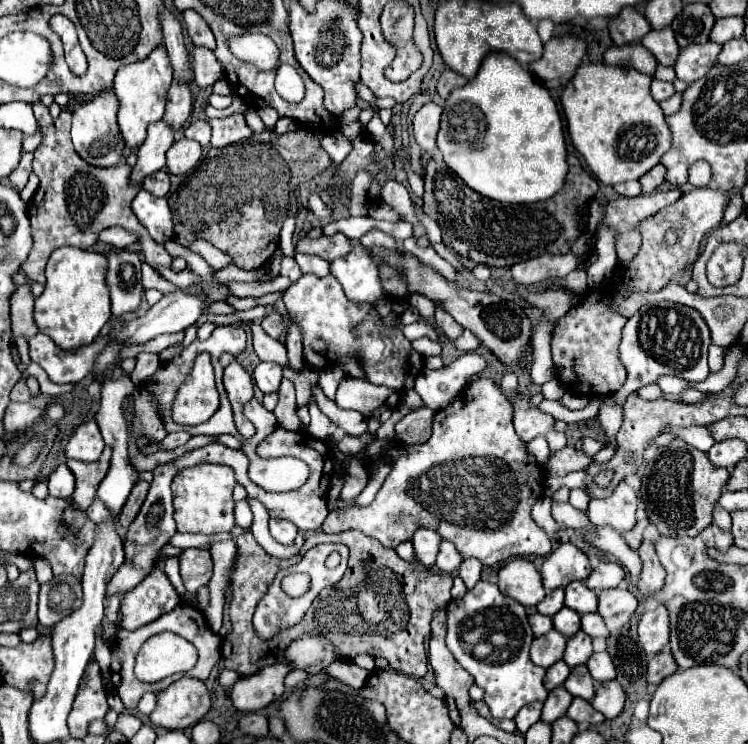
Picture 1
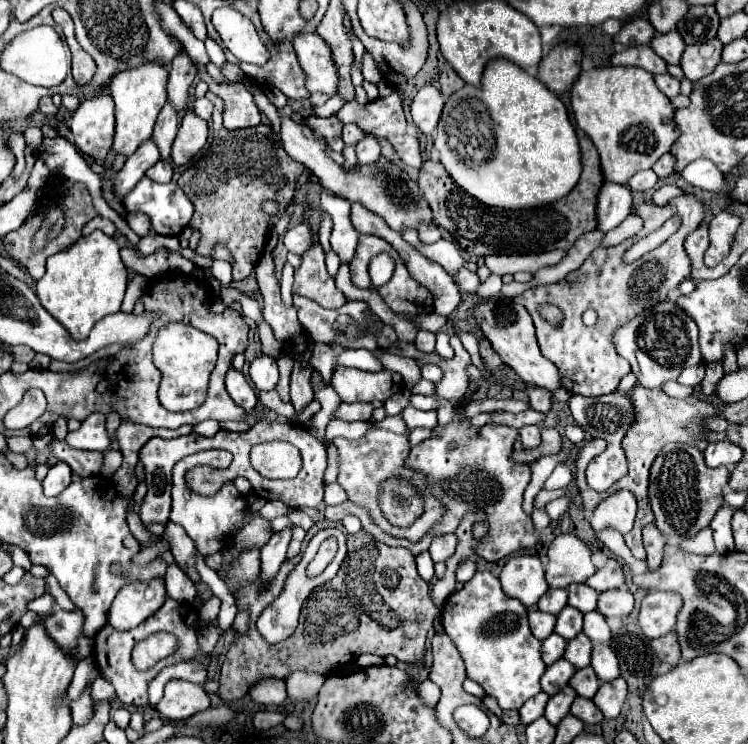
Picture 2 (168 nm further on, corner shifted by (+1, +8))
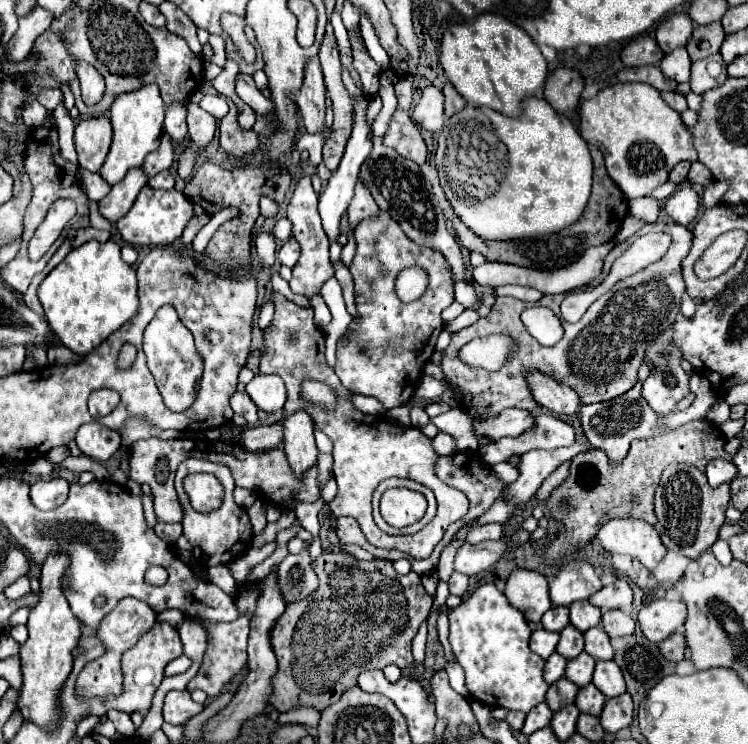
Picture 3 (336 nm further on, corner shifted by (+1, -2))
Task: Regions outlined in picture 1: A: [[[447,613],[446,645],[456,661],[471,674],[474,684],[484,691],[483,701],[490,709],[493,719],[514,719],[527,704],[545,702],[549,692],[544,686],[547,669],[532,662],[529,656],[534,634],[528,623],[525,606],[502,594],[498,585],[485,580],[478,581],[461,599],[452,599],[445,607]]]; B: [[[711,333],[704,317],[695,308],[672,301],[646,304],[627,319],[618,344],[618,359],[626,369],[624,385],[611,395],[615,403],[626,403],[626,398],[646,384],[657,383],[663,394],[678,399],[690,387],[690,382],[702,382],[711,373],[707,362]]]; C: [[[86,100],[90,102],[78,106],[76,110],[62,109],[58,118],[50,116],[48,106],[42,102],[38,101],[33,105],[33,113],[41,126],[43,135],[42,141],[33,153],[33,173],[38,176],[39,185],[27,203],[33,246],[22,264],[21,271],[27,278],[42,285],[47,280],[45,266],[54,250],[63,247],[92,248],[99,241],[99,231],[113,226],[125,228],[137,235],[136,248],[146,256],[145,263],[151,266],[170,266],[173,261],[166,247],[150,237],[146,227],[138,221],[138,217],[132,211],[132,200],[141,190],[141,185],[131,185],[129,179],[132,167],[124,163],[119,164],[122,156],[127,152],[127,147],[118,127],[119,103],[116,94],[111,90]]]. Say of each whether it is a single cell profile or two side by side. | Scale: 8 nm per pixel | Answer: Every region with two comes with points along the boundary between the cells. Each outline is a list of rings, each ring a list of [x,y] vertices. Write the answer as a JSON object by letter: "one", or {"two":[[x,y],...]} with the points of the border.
{"A":"one","B":{"two":[[690,381],[678,375],[668,374],[661,376],[657,383]]},"C":{"two":[[72,110],[70,138],[75,151],[92,165],[107,167],[119,164]]}}

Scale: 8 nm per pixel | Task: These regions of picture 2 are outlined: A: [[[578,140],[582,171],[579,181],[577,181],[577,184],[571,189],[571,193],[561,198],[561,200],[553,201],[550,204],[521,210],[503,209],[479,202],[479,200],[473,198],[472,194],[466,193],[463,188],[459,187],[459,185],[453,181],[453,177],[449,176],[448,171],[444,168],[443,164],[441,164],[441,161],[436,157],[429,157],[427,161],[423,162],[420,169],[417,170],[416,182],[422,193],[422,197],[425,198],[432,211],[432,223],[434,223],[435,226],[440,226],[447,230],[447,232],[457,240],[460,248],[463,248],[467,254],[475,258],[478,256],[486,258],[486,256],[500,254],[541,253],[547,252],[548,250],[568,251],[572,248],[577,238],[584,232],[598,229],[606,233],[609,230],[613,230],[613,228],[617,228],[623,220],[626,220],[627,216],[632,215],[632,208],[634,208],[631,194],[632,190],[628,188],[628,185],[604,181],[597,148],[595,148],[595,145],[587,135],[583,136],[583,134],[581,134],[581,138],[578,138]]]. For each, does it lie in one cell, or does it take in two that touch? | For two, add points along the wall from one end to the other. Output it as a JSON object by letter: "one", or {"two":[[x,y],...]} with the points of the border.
{"A":{"two":[[604,181],[596,195],[595,217],[597,228]]}}

